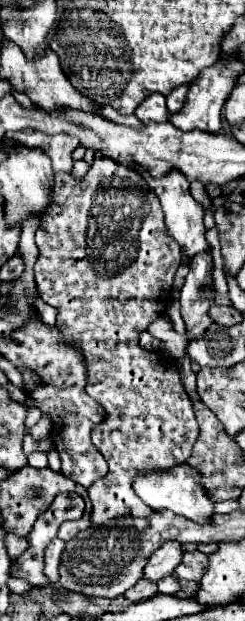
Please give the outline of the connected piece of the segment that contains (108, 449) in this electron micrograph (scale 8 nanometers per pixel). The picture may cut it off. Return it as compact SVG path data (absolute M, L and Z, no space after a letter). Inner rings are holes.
M93 157L93 163L89 165L87 173L81 179L75 179L71 173L63 173L63 171L55 173L55 187L53 187L53 195L51 195L51 205L45 209L45 213L41 217L41 225L35 233L35 241L37 241L37 247L39 247L39 259L35 263L35 281L37 281L39 295L45 303L49 303L57 309L57 323L55 325L57 325L61 337L69 345L75 345L75 349L81 349L83 363L87 365L87 393L89 393L89 397L93 397L105 409L105 419L93 429L93 445L105 457L109 471L107 471L107 477L101 477L89 489L89 499L91 499L91 505L93 505L91 525L105 525L107 521L111 521L115 517L125 517L125 515L147 517L147 513L151 513L153 509L149 509L149 505L143 505L143 501L139 501L139 497L135 497L135 491L133 491L135 475L149 473L149 471L167 471L167 469L173 469L173 467L185 463L187 457L191 455L193 443L199 437L199 425L197 425L197 419L195 419L195 413L193 413L193 407L191 407L191 399L187 397L187 393L183 389L179 367L167 367L165 357L161 353L143 351L139 347L139 333L145 331L149 323L165 313L167 301L171 299L173 275L175 275L177 267L181 265L181 249L179 249L179 245L175 245L175 241L171 241L171 237L167 237L167 225L163 221L163 211L161 211L159 199L151 193L149 185L143 181L143 177L135 169L127 169L125 165L115 165L115 161L111 161L109 157Z

